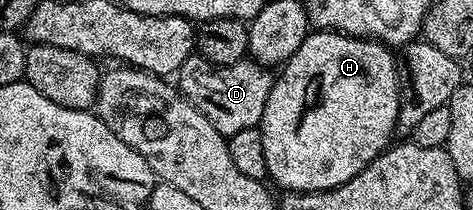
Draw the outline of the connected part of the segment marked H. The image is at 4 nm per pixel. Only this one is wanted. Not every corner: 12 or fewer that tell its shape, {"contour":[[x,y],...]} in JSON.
{"contour":[[313,30],[259,127],[286,193],[355,178],[397,132],[390,45]]}

